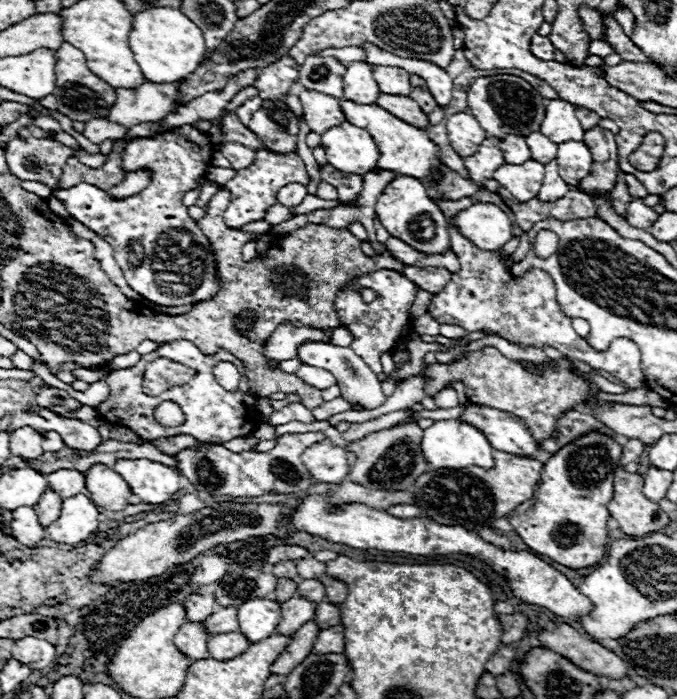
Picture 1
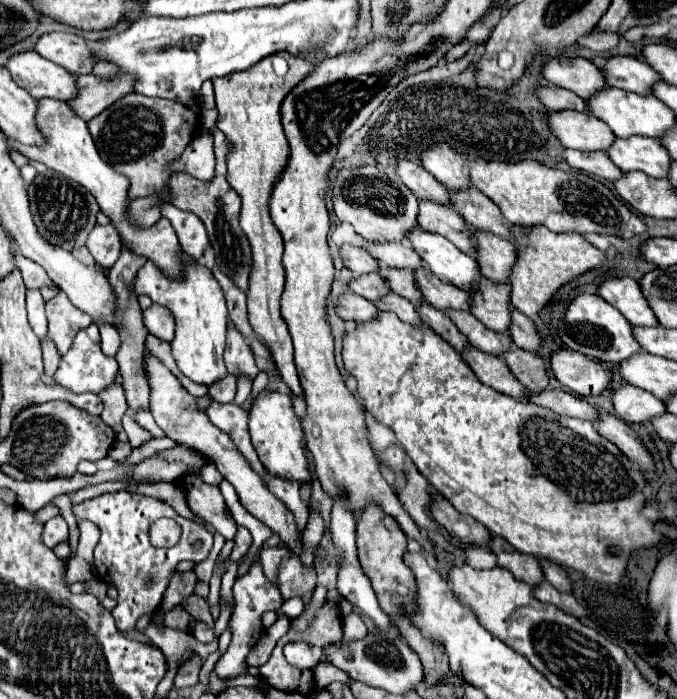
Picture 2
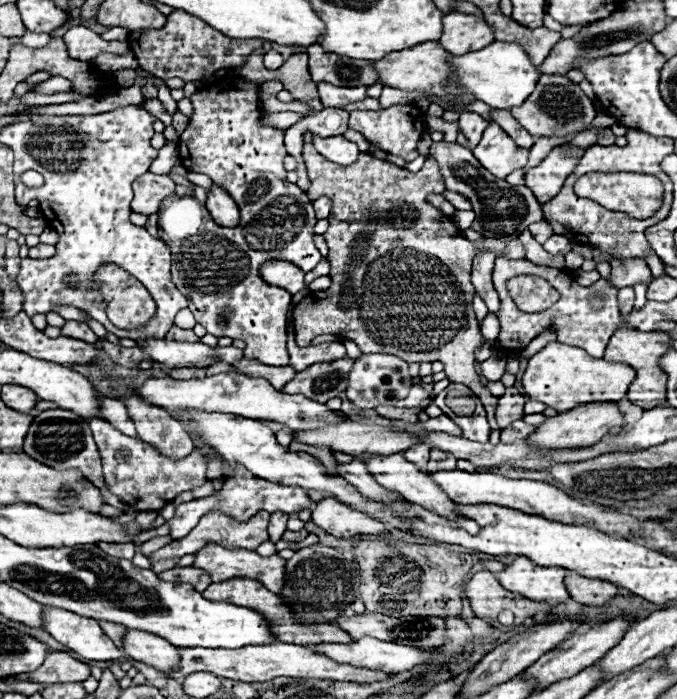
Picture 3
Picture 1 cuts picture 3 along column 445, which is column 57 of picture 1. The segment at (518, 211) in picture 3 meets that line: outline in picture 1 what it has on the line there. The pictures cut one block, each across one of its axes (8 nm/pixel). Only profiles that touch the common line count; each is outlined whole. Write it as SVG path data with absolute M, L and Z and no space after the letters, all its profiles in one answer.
M26 138L6 144L6 164L20 180L40 180L54 188L72 150L56 140Z

